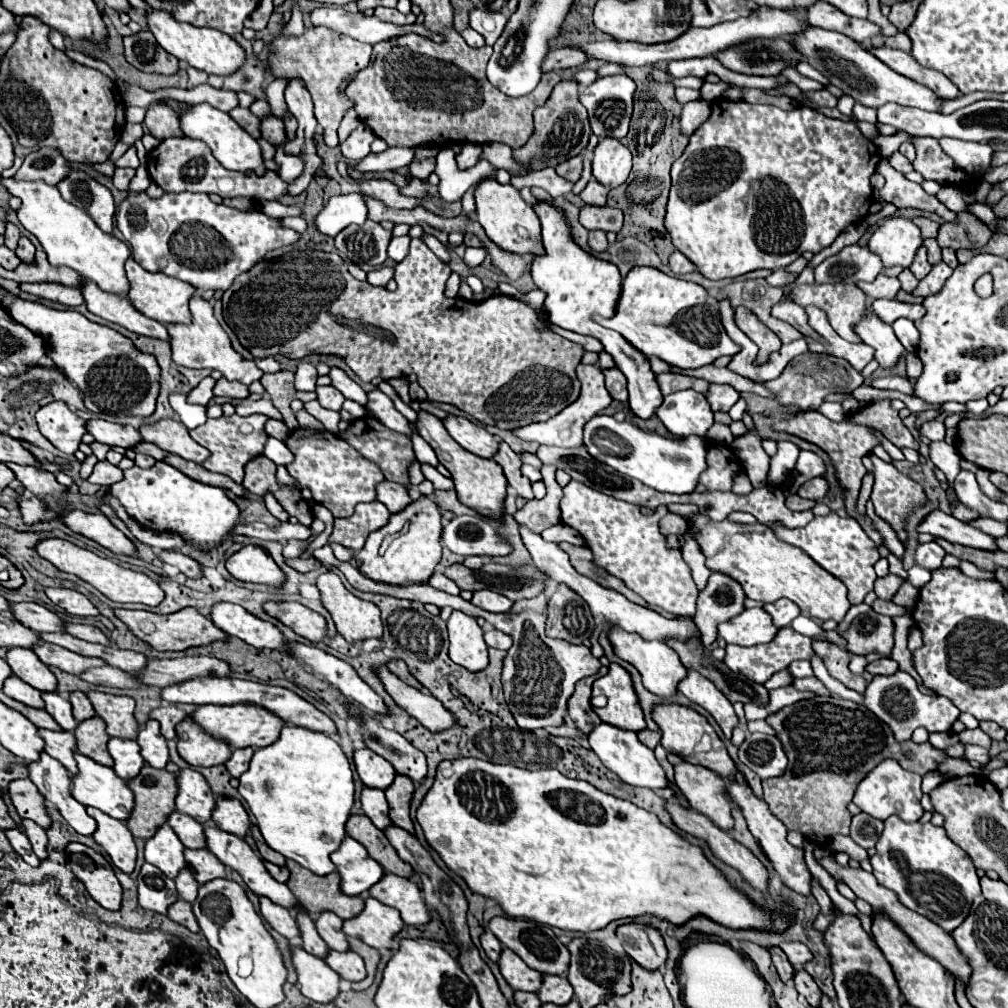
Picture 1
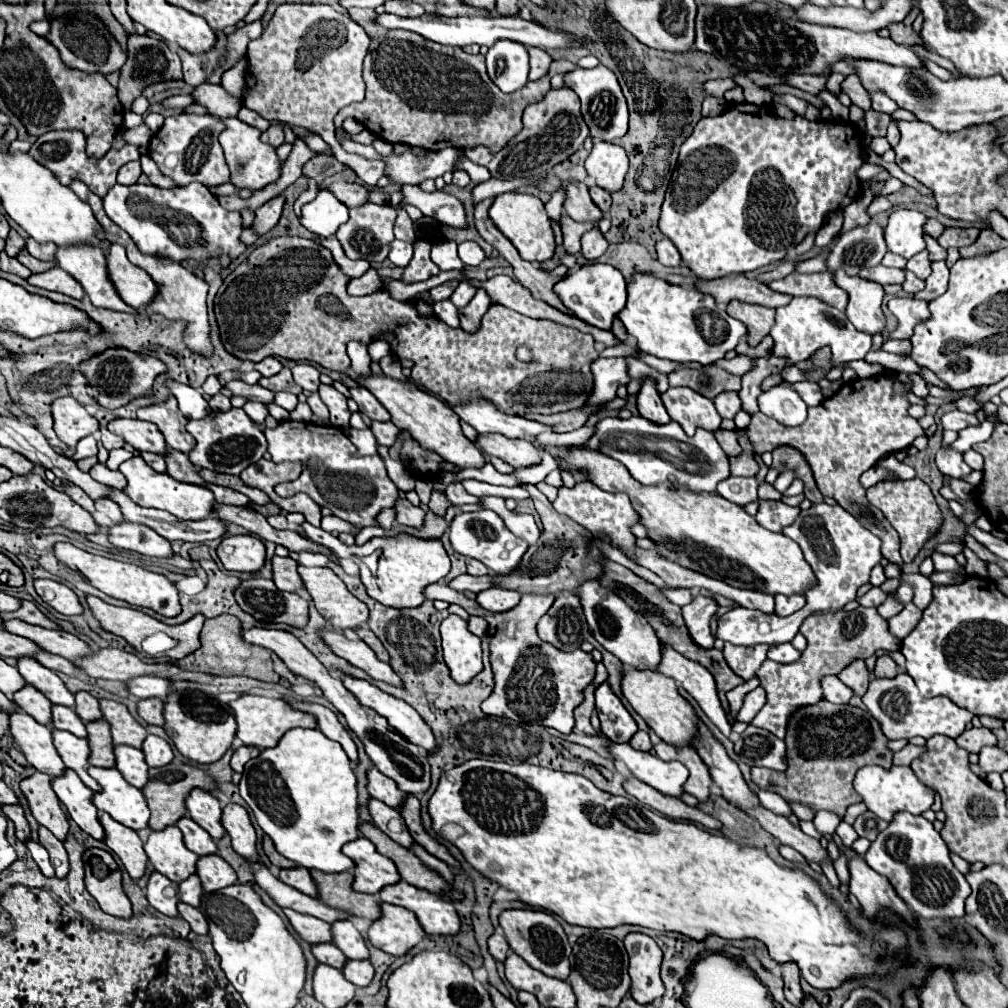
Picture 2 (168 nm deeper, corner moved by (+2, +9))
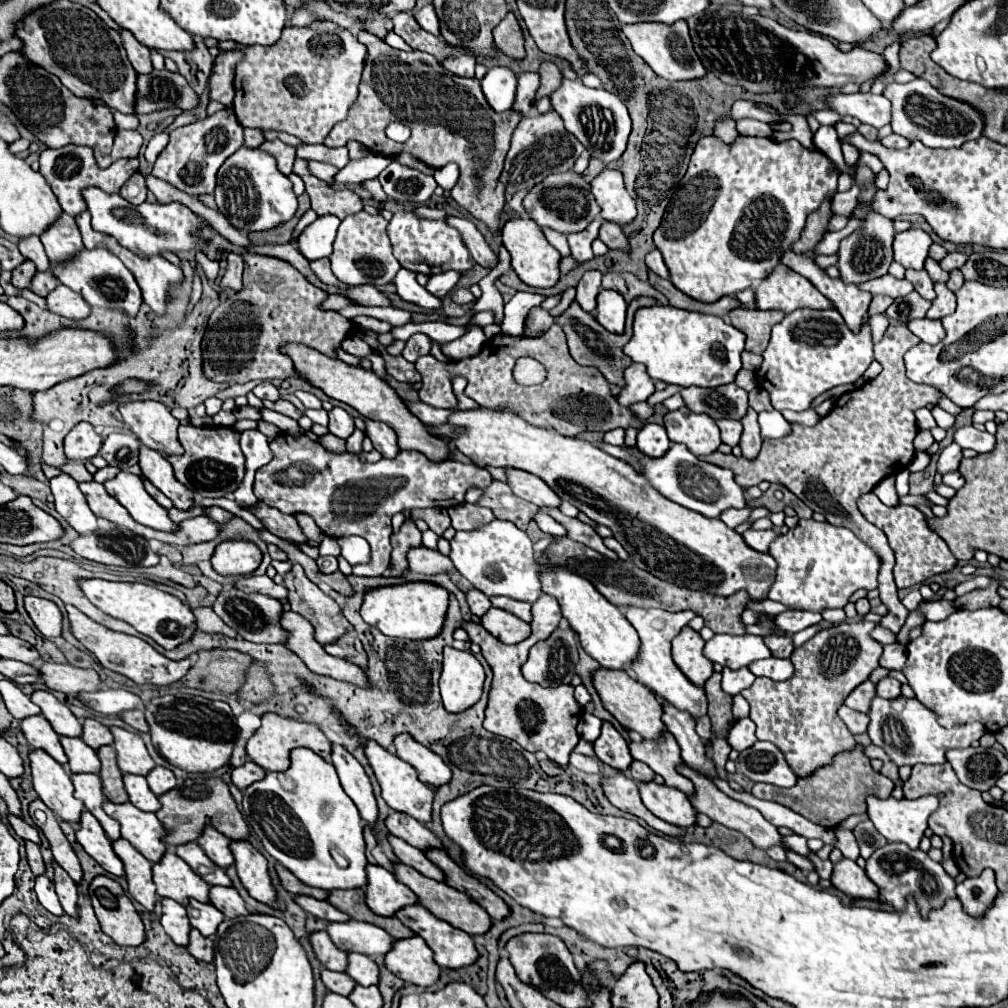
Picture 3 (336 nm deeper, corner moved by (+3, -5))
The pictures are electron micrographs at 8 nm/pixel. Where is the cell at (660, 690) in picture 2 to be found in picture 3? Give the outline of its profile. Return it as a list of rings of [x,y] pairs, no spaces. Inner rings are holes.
[[[598,670],[594,674],[594,686],[604,702],[604,708],[628,730],[638,732],[644,740],[654,740],[660,742],[662,732],[666,732],[666,724],[662,722],[662,714],[664,714],[664,706],[662,702],[656,698],[656,694],[644,686],[642,682],[634,680],[632,676],[628,676],[622,670]]]

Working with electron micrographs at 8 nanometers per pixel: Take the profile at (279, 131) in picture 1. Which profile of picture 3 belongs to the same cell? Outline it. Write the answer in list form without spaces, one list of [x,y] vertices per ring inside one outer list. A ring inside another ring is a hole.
[[[274,140],[274,142],[264,142],[260,148],[276,158],[278,170],[280,170],[282,174],[288,176],[288,174],[292,172],[292,166],[294,166],[294,160],[296,160],[296,150],[294,150],[292,146],[284,144],[284,142],[280,142],[280,140]]]

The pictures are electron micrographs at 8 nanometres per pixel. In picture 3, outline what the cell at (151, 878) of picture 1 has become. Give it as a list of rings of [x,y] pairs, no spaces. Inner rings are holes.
[[[162,898],[162,916],[160,916],[160,924],[164,926],[166,934],[176,942],[186,946],[188,942],[188,932],[190,932],[190,922],[186,916],[186,908],[170,898]]]

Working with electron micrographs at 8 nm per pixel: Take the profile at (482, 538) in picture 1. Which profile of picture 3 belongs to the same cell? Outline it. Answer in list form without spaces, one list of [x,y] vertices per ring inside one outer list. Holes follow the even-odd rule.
[[[494,520],[490,526],[474,532],[456,532],[450,540],[450,560],[474,588],[486,596],[506,596],[514,600],[534,602],[540,590],[538,568],[534,564],[534,550],[530,536],[516,524],[506,520]]]

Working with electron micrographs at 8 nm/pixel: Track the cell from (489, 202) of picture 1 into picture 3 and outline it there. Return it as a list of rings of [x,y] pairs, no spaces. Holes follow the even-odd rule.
[[[514,218],[514,220],[508,220],[504,224],[504,228],[502,228],[502,244],[510,252],[514,272],[528,286],[534,286],[534,288],[550,288],[560,278],[560,270],[558,270],[560,254],[546,240],[546,236],[542,234],[542,228],[532,218]]]

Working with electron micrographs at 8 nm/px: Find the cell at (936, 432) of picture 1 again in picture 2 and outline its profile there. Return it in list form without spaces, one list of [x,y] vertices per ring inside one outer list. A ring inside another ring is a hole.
[[[953,410],[953,412],[947,412],[943,414],[941,418],[941,424],[945,430],[963,430],[967,426],[979,426],[979,420],[977,416],[973,414],[965,414],[965,412],[959,412],[959,410]]]

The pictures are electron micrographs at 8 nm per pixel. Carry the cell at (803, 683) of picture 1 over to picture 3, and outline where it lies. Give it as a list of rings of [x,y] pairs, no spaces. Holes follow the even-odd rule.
[[[840,706],[840,708],[838,708],[838,716],[844,720],[844,724],[848,726],[848,730],[850,730],[852,734],[866,732],[866,728],[868,728],[868,714],[850,710],[848,706]]]

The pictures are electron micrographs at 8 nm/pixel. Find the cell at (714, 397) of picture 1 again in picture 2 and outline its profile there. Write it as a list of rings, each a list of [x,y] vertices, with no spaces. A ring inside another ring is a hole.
[[[723,392],[717,398],[713,398],[713,404],[721,418],[735,418],[735,414],[741,410],[741,400],[737,392]]]

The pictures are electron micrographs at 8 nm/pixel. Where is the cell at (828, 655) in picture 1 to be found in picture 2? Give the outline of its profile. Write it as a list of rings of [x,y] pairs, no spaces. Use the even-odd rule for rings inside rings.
[[[855,660],[851,666],[847,666],[841,674],[839,680],[849,686],[857,696],[863,696],[869,686],[869,670],[863,660]]]

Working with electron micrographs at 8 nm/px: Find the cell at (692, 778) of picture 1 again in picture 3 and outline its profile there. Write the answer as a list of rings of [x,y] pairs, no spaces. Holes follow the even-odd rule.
[[[664,734],[666,740],[662,744],[644,740],[642,744],[634,744],[630,742],[630,752],[634,760],[640,760],[644,764],[648,764],[656,774],[660,774],[664,778],[666,784],[676,786],[678,790],[684,790],[686,796],[694,794],[694,784],[678,772],[678,766],[684,764],[682,756],[680,756],[680,746],[676,744],[672,734]]]

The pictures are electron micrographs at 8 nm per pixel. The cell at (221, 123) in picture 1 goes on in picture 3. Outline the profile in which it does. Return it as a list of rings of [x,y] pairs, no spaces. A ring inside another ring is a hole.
[[[240,146],[218,170],[216,184],[216,204],[220,212],[230,220],[230,224],[238,230],[256,232],[274,228],[286,220],[290,220],[298,208],[296,194],[292,192],[292,184],[288,176],[284,176],[274,158],[258,148]]]

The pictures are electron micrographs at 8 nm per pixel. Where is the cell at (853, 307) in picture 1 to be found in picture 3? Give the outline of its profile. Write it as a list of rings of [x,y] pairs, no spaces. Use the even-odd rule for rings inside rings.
[[[778,266],[778,270],[774,270],[774,274],[760,282],[754,290],[756,306],[760,310],[782,310],[784,314],[790,314],[798,308],[834,308],[834,304],[824,294],[820,294],[808,278],[788,272],[786,266]]]

